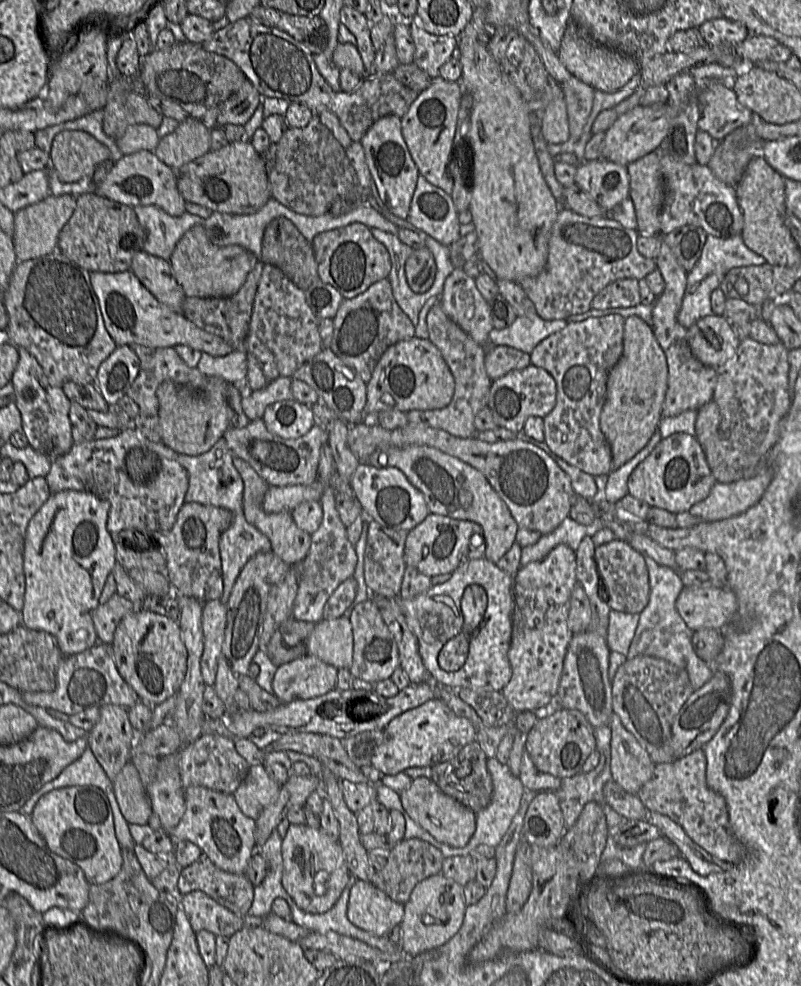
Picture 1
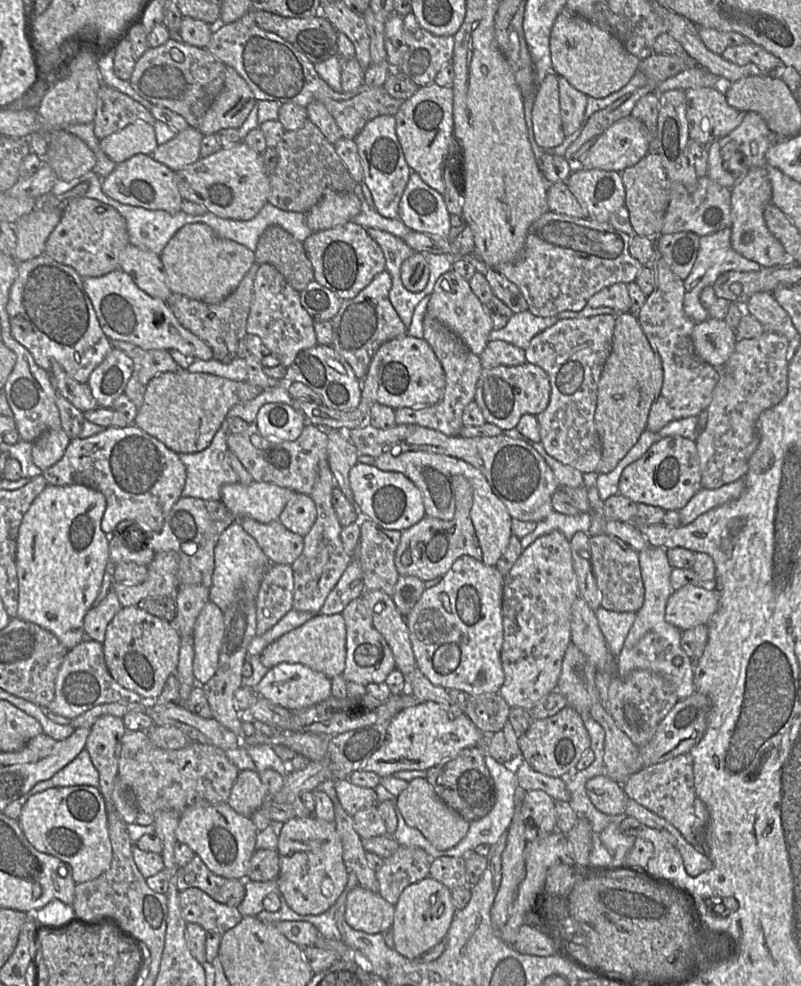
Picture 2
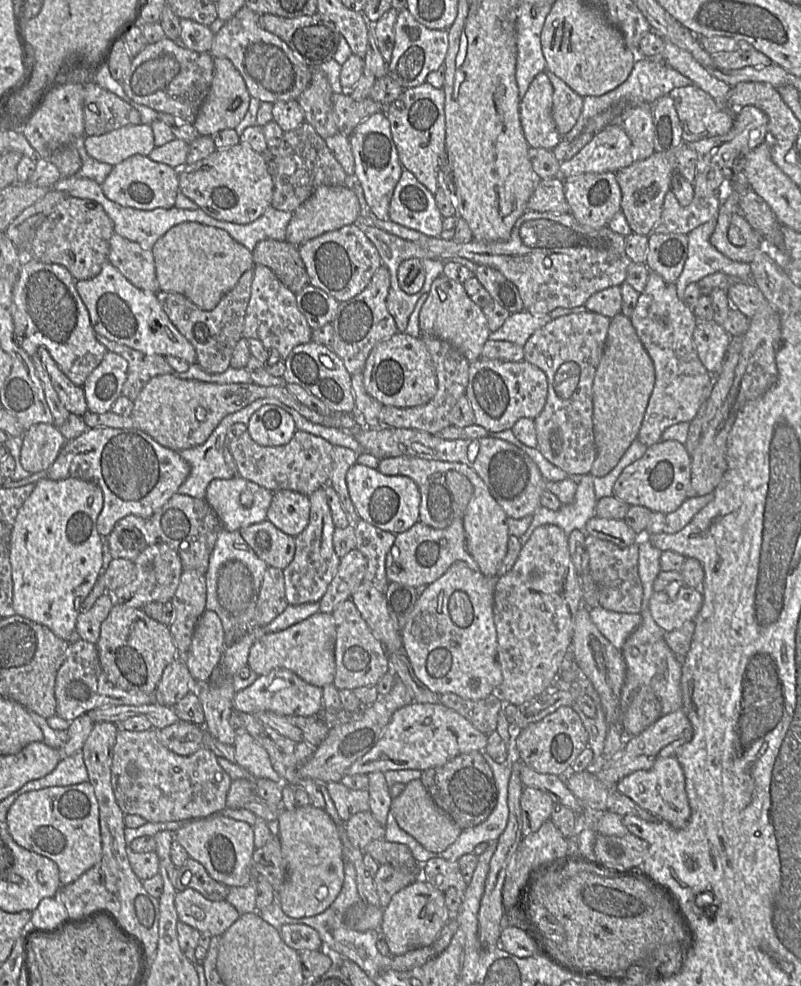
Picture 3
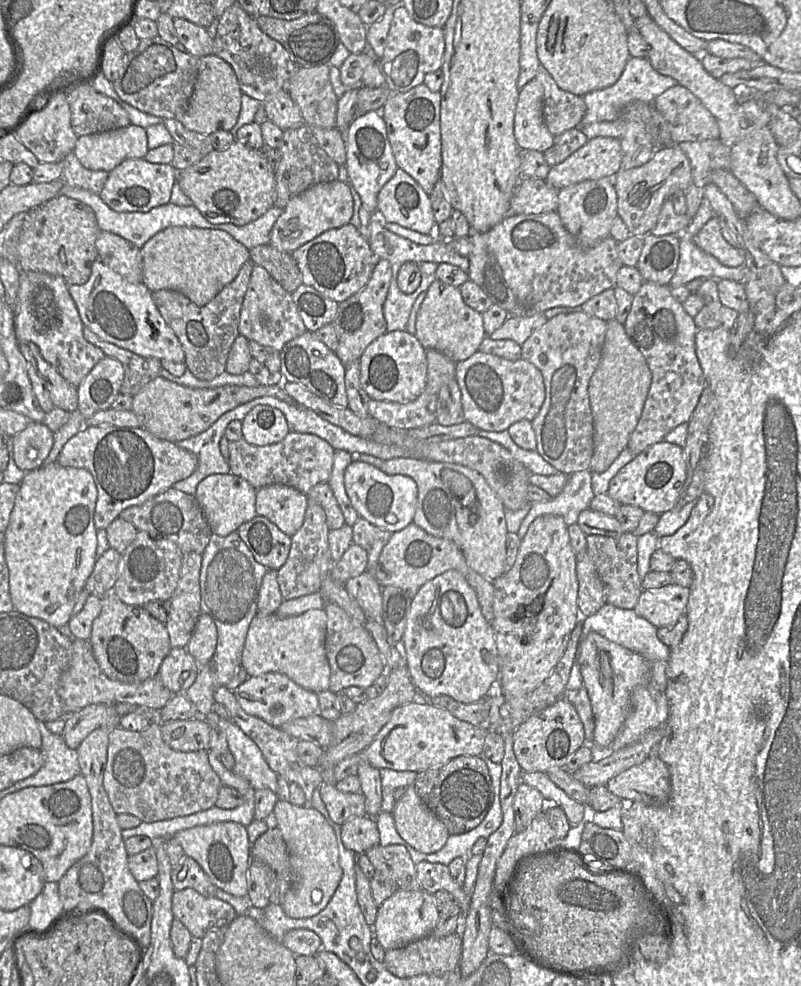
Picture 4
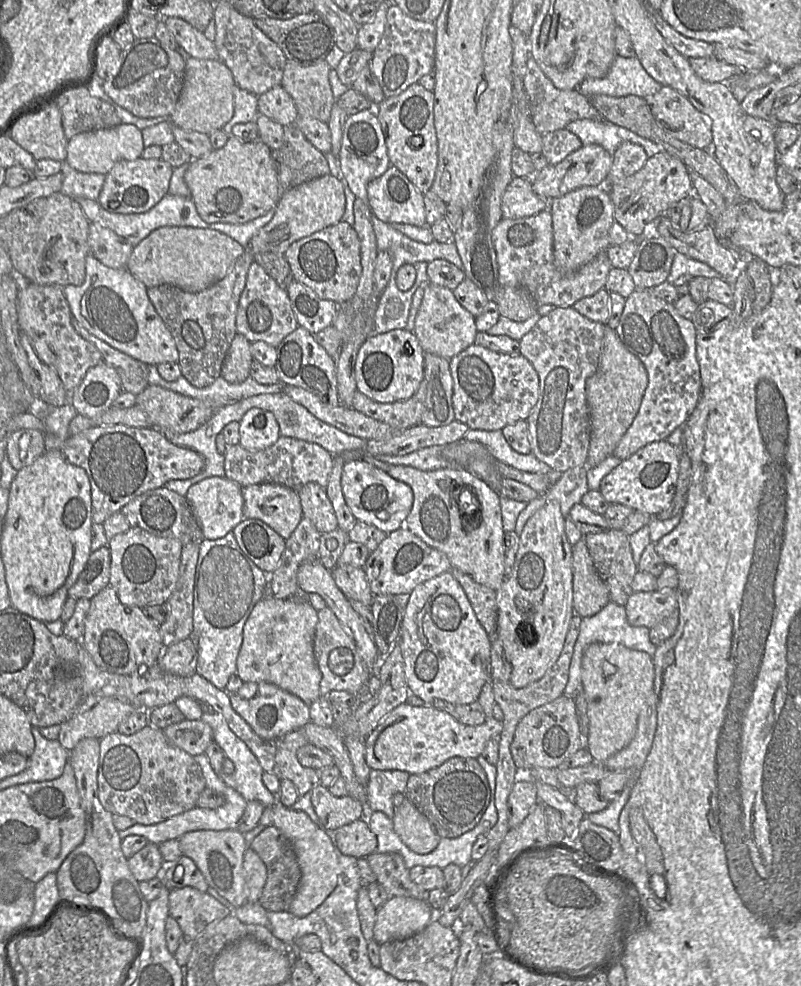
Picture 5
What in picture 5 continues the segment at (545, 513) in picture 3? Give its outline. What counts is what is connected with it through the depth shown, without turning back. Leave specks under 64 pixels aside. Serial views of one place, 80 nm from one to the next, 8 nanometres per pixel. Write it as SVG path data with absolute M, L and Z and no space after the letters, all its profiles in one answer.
M576 467L563 472L544 494L527 503L517 517L514 532L519 536L528 519L547 501L556 501L564 519L567 519L571 508L579 504L582 496L588 492L587 467Z

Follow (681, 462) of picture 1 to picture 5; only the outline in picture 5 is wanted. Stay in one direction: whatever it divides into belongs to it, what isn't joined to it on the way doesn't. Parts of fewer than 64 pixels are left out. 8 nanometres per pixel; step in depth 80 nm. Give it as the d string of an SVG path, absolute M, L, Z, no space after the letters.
M662 440L647 444L623 460L600 482L599 492L609 504L620 504L633 511L655 516L667 509L674 497L679 474L681 447Z

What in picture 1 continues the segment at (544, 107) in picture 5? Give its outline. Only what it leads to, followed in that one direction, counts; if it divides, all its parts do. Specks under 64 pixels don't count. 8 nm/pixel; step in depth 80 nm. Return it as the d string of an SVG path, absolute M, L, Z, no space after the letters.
M574 76L562 81L560 87L566 103L570 136L575 138L576 144L591 113L595 90Z

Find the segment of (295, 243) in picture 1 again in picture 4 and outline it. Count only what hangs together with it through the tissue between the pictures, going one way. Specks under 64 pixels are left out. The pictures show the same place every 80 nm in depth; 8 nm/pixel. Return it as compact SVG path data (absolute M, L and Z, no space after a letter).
M265 244L252 248L250 257L254 264L265 268L287 292L292 294L303 284L301 271L291 253Z

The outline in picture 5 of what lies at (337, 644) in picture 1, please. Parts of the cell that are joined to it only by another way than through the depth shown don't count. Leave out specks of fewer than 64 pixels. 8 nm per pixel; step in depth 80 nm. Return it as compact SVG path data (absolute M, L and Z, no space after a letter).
M299 596L278 599L263 597L257 602L244 624L243 642L237 658L237 673L244 683L268 682L286 690L306 704L311 705L320 697L321 671L314 655L314 635L318 611L305 598Z

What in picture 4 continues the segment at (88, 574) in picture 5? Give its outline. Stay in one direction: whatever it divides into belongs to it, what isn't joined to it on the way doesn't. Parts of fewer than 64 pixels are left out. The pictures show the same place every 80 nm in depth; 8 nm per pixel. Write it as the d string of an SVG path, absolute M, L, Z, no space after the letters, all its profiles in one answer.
M108 548L98 559L88 577L84 589L90 596L104 596L112 592L117 580L121 554Z

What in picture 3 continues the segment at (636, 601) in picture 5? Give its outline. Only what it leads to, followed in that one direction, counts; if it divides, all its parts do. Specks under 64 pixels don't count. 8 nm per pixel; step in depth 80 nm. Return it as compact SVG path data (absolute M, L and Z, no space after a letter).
M682 586L677 591L654 591L649 599L649 611L665 632L678 630L685 622L694 620L702 601L700 588Z

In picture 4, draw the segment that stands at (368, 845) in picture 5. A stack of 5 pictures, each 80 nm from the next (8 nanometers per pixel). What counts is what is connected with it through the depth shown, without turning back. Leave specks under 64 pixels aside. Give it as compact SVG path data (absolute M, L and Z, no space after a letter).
M367 815L352 817L342 825L341 840L344 847L356 855L379 845L380 835L375 819Z

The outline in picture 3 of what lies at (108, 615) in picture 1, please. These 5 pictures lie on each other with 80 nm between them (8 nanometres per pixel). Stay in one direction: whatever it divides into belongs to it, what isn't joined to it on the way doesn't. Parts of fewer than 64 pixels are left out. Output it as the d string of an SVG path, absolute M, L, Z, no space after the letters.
M104 593L90 609L78 615L75 632L82 640L93 644L97 643L101 624L107 618L115 603L112 595Z

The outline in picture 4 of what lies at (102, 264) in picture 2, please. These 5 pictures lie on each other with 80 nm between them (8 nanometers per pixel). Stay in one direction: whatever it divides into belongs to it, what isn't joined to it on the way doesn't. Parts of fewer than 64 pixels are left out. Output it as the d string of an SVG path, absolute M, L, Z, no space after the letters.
M59 194L42 205L25 212L28 212L28 215L23 223L18 243L20 272L34 271L58 276L63 278L68 285L85 284L91 276L93 262L98 259L95 242L101 231L91 207L76 199Z

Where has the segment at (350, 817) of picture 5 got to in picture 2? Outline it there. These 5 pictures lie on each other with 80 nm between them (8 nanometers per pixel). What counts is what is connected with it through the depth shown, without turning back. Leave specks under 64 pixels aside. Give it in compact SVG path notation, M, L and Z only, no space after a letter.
M348 779L335 781L335 791L341 806L351 816L378 803L375 789L354 785Z

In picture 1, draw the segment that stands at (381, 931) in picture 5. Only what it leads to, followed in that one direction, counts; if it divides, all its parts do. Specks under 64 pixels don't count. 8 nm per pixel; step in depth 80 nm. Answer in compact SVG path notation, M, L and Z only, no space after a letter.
M443 874L432 875L419 882L411 892L409 900L404 903L404 916L400 923L400 947L410 956L416 956L428 950L437 949L444 945L461 927L464 919L466 903L463 894L464 888L456 881Z

